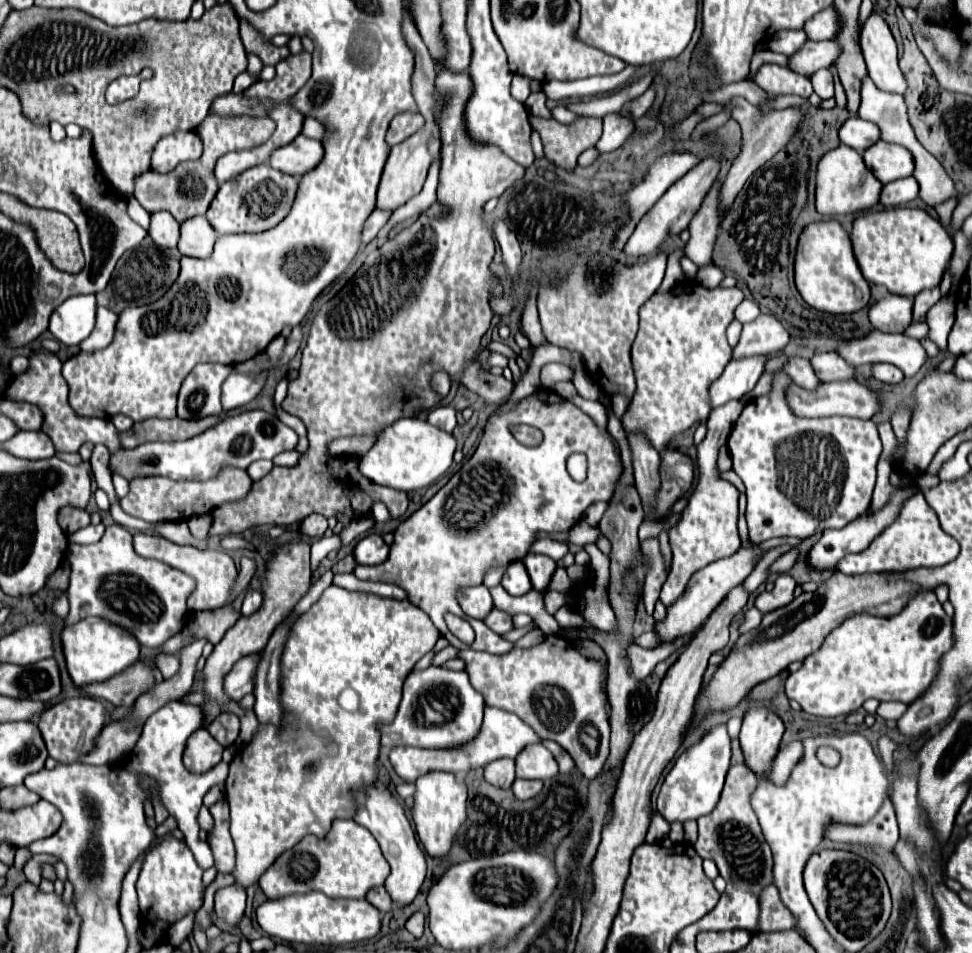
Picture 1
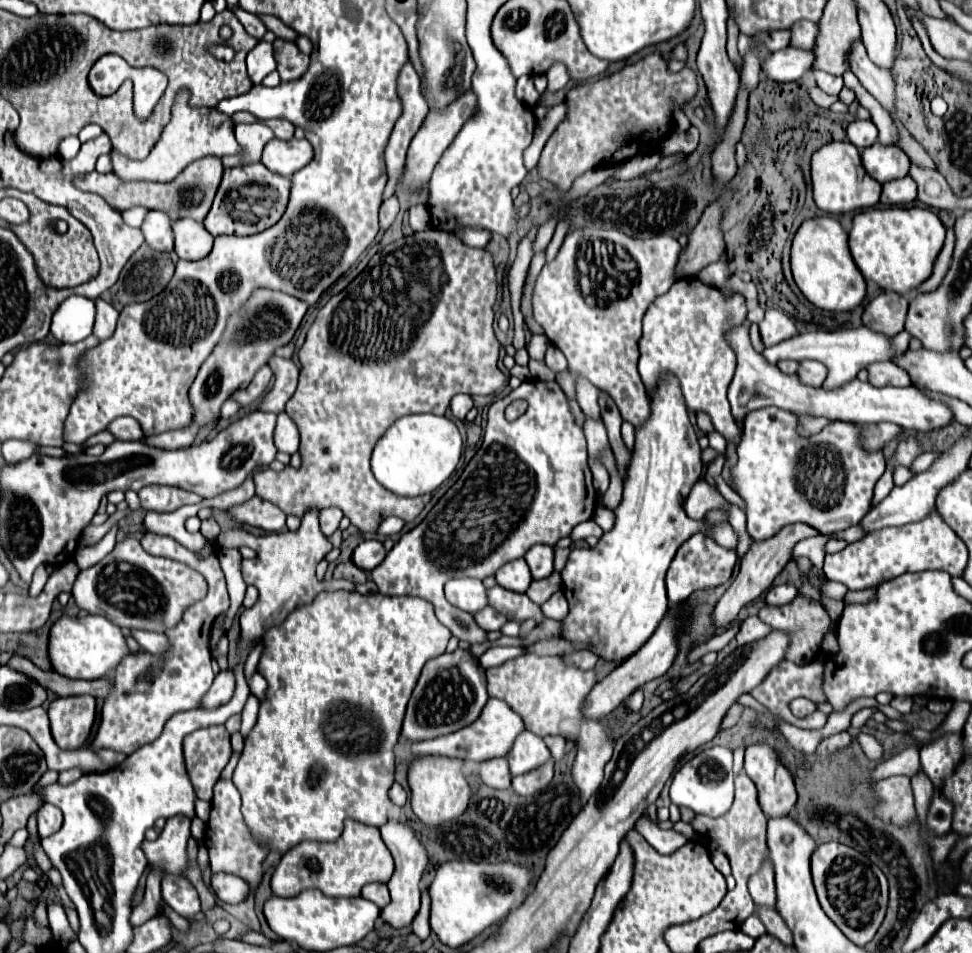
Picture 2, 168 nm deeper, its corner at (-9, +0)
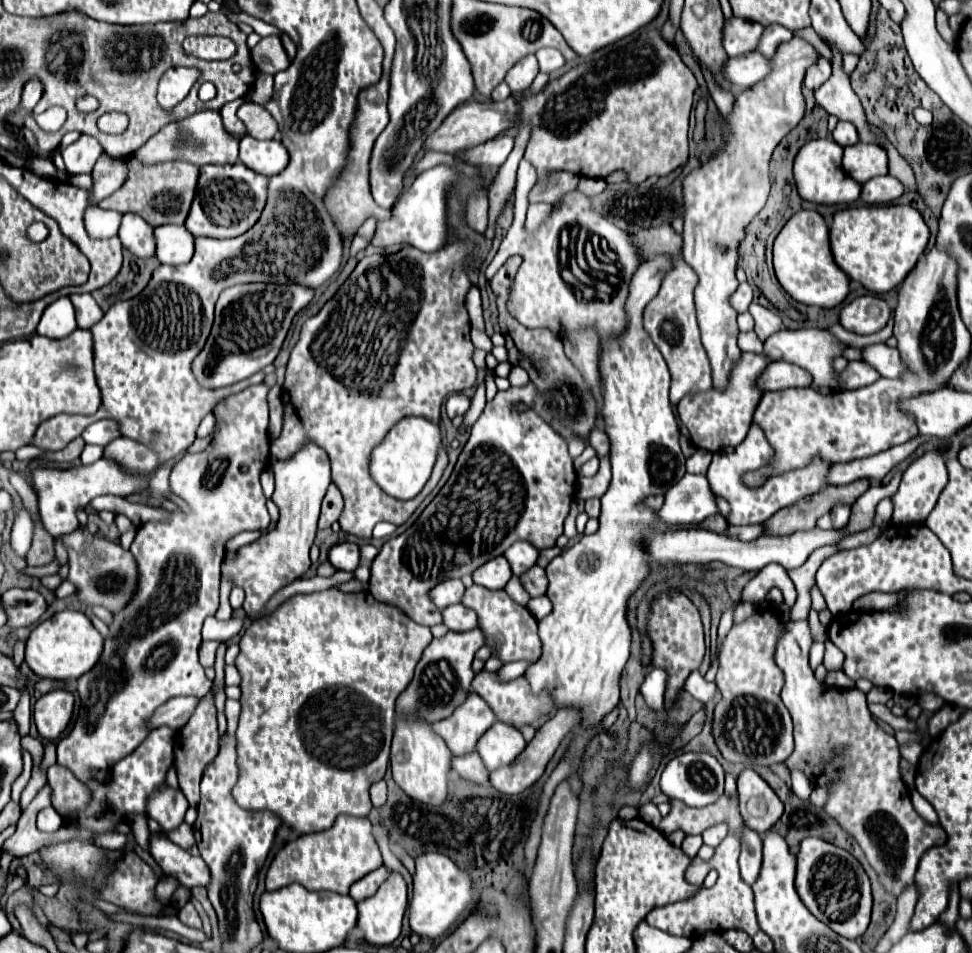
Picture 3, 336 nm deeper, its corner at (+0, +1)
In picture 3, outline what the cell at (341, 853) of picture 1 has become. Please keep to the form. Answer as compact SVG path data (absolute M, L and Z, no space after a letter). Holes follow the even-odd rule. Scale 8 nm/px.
M340 815L330 829L322 833L300 835L276 853L266 873L266 891L276 891L290 883L302 883L310 891L348 895L348 889L354 881L376 871L378 867L382 867L382 855L372 837L370 819Z

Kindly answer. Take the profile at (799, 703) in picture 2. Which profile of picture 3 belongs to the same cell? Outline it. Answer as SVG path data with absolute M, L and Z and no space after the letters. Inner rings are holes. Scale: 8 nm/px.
M808 619L804 621L786 621L782 623L782 633L778 637L778 645L776 645L776 653L774 653L774 661L776 665L784 671L786 675L786 685L782 689L782 701L786 705L786 709L790 711L792 719L794 719L794 741L796 741L796 749L794 753L786 759L788 769L798 767L810 781L816 786L817 777L824 771L825 766L834 767L836 771L832 771L834 775L826 777L830 781L836 783L834 791L830 793L830 799L824 805L824 811L828 815L832 815L842 829L846 829L862 847L862 851L866 853L868 863L874 867L874 871L880 875L882 885L886 887L886 891L890 891L892 895L900 895L902 889L912 883L914 873L918 869L920 857L936 845L944 845L946 843L946 833L942 827L932 827L928 825L912 807L908 789L904 785L904 781L900 779L900 747L894 739L894 735L884 733L874 721L872 721L872 713L868 711L866 705L866 695L862 691L848 689L848 691L840 691L840 689L828 689L822 683L816 681L810 665L808 665L808 653L812 647L814 639L810 635L810 623ZM836 749L836 754L830 760L824 754L830 754Z

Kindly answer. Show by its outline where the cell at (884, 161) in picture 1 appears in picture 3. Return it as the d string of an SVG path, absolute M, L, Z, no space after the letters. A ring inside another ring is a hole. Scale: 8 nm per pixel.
M860 141L856 145L844 147L842 165L852 179L866 183L872 177L888 173L888 153L880 145Z

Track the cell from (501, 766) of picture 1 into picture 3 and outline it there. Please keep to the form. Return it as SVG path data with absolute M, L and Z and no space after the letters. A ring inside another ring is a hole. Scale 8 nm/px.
M468 753L464 757L454 757L452 769L458 771L458 775L466 781L472 781L476 785L490 785L490 781L488 781L490 771L484 767L484 761L476 753Z

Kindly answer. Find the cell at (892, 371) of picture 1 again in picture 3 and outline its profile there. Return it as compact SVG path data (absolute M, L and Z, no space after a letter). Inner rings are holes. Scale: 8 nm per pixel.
M850 361L846 371L840 373L840 387L844 389L860 389L870 383L876 383L880 379L880 373L862 361Z

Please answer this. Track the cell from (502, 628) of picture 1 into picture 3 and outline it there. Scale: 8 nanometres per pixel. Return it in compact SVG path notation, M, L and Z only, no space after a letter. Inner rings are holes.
M462 603L446 607L442 611L442 617L444 617L444 625L450 631L470 631L478 627L478 615Z

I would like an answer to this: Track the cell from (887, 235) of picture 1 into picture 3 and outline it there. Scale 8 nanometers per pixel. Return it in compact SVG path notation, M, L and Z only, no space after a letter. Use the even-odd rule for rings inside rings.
M860 205L842 209L830 227L832 255L838 267L872 293L888 293L916 267L930 239L930 229L918 209L910 205Z

